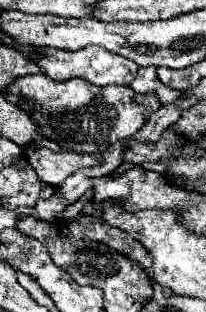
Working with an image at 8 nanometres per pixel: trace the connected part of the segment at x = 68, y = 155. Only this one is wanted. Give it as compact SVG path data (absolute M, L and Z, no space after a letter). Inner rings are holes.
M32 144L24 146L24 154L30 166L36 170L38 178L52 186L62 184L76 170L94 168L98 166L98 162L102 162L100 156L76 152L52 152L48 148L32 148Z

